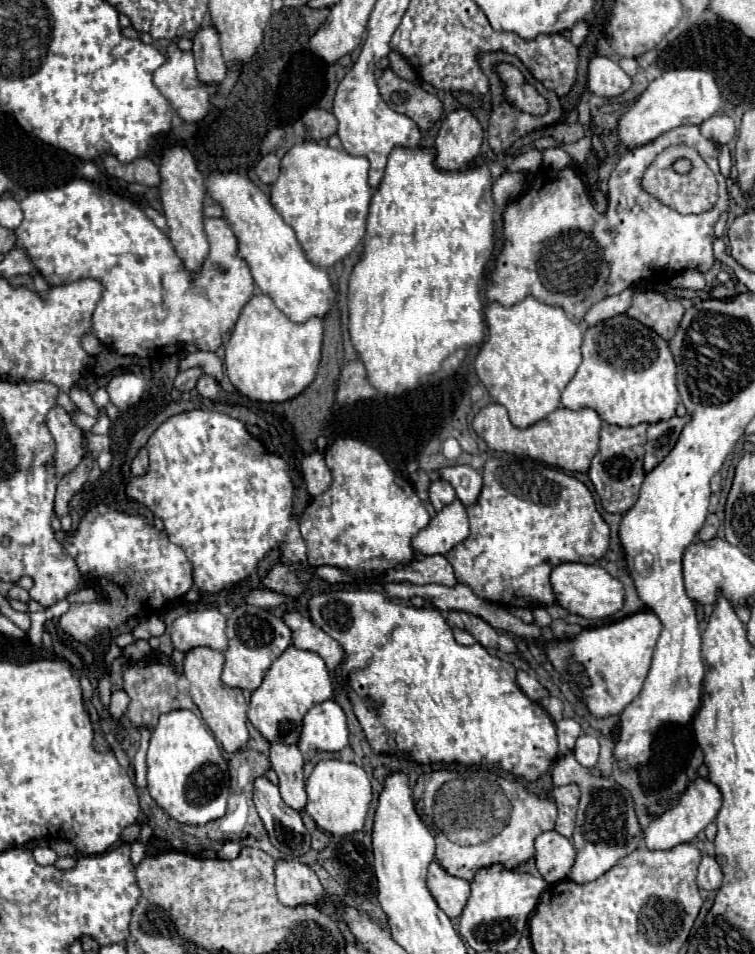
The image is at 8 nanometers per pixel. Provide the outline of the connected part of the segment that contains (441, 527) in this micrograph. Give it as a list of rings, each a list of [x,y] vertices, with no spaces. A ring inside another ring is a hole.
[[[455,500],[437,512],[435,518],[411,540],[411,548],[415,554],[433,556],[447,554],[455,544],[465,540],[469,534],[469,524],[465,516],[465,506]]]

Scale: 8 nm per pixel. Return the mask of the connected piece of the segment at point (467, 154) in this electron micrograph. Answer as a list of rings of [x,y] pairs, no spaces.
[[[457,108],[441,124],[435,138],[437,160],[443,170],[459,170],[475,160],[483,142],[483,126],[469,108]]]

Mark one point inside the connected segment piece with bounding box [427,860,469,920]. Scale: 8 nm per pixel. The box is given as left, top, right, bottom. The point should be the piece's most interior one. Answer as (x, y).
(451, 893)

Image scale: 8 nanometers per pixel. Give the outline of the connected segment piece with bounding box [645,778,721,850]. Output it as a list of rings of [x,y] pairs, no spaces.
[[[697,778],[695,782],[689,784],[689,788],[679,798],[679,804],[675,804],[675,808],[667,810],[665,814],[661,814],[657,820],[653,820],[645,828],[645,848],[671,850],[679,844],[691,842],[701,830],[707,828],[707,824],[711,824],[715,820],[719,808],[721,808],[721,794],[719,794],[717,786],[713,786],[709,780]]]

